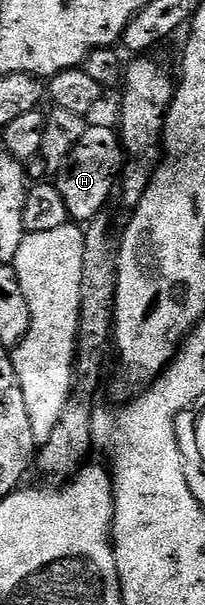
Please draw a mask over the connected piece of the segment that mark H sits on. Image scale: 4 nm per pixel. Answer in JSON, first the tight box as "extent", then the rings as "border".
{"extent":[54,123,125,222],"border":[[[93,123],[86,134],[82,134],[82,142],[74,146],[54,177],[56,189],[60,191],[62,202],[73,221],[91,222],[105,211],[104,207],[107,206],[112,191],[117,191],[125,159],[124,145],[121,144],[115,127],[107,128],[104,124]]]}

